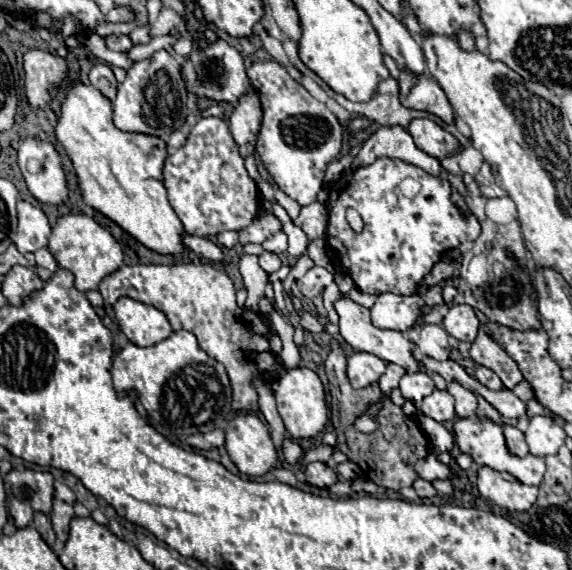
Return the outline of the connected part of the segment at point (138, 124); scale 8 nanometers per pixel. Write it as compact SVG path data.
M158 50L150 58L136 62L128 70L126 80L118 86L118 96L112 102L114 124L122 132L140 132L140 134L168 138L168 134L180 130L186 120L184 114L186 96L188 92L180 76L178 60L166 50Z

